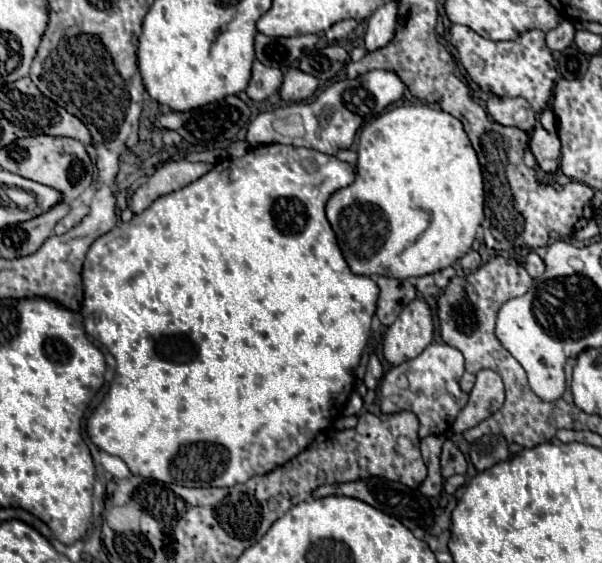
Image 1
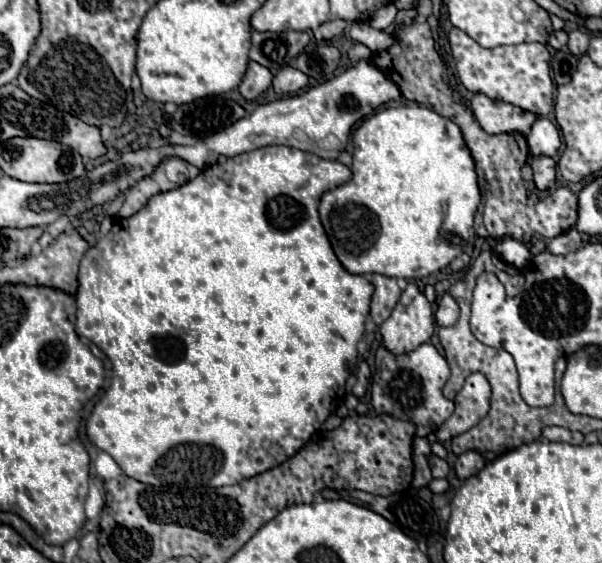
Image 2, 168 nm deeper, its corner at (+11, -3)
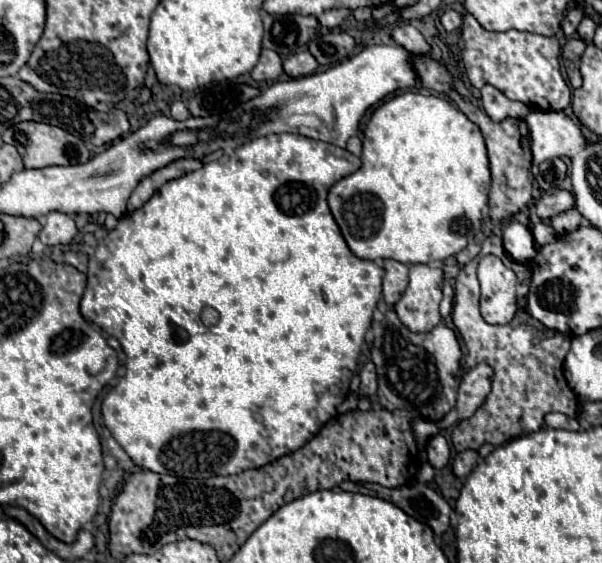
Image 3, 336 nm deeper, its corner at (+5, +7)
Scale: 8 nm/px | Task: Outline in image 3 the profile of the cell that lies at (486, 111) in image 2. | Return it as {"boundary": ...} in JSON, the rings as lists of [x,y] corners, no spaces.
{"boundary":[[[483,86],[481,88],[481,102],[487,112],[487,116],[493,122],[501,122],[505,118],[527,118],[531,108],[523,102],[509,100],[503,92],[499,92],[495,86]]]}

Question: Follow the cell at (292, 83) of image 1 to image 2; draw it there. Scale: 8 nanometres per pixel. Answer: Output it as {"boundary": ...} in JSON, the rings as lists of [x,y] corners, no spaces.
{"boundary":[[[285,66],[273,78],[273,88],[275,88],[277,96],[289,96],[289,94],[303,90],[307,86],[307,82],[309,80],[301,70],[297,70],[293,66]]]}

